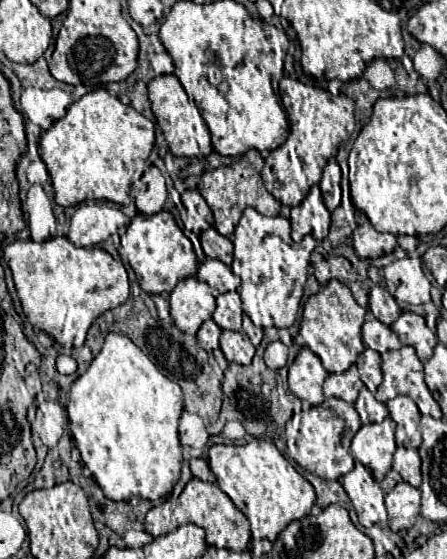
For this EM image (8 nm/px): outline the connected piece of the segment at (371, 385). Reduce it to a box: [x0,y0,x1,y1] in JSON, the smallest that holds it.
[356,348,382,392]

